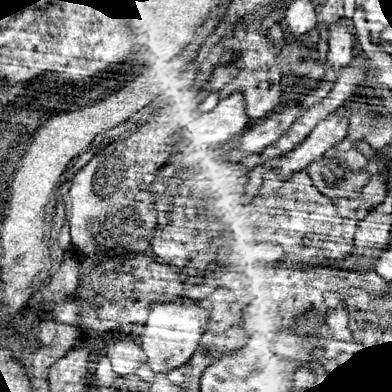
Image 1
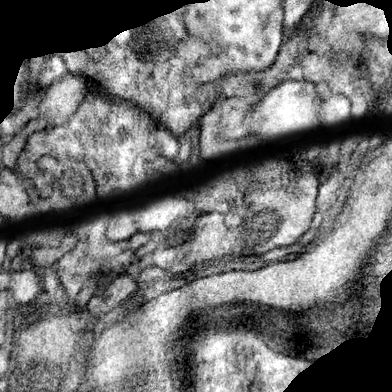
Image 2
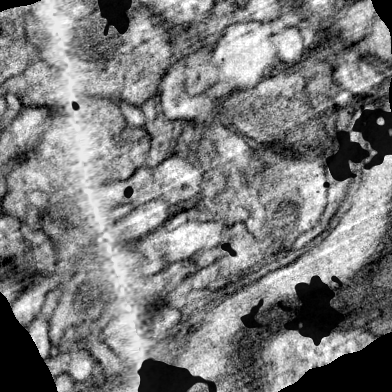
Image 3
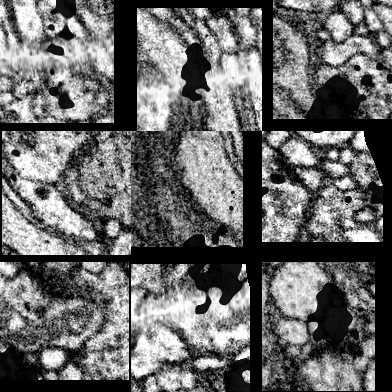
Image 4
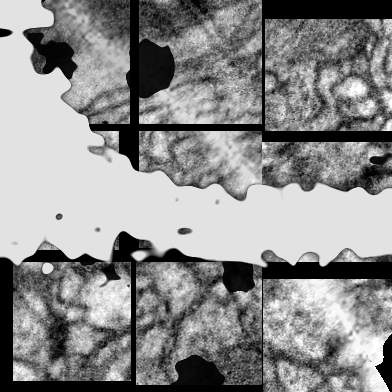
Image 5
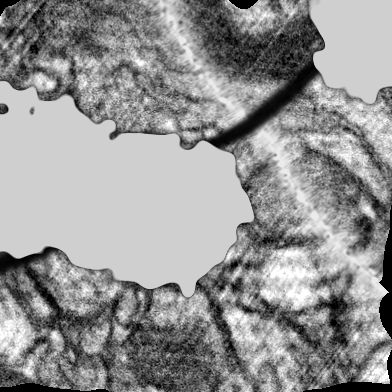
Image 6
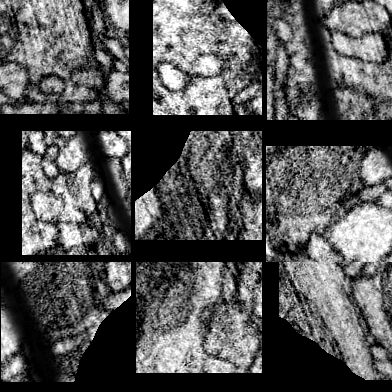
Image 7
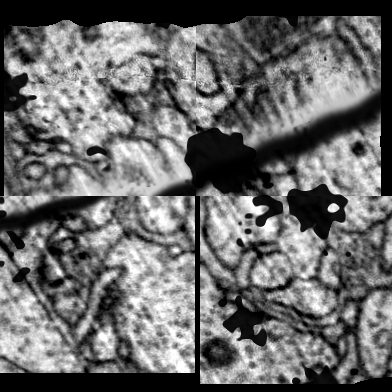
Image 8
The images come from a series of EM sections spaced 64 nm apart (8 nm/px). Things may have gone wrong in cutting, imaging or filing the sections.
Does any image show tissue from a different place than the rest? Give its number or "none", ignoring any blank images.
8

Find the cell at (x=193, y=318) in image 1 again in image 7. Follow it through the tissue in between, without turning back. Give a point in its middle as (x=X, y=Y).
(x=362, y=237)

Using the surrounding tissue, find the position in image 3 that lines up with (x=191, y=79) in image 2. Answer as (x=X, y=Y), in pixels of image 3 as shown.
(x=141, y=57)

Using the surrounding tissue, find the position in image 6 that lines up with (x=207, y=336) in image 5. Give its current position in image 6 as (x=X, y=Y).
(x=184, y=317)

